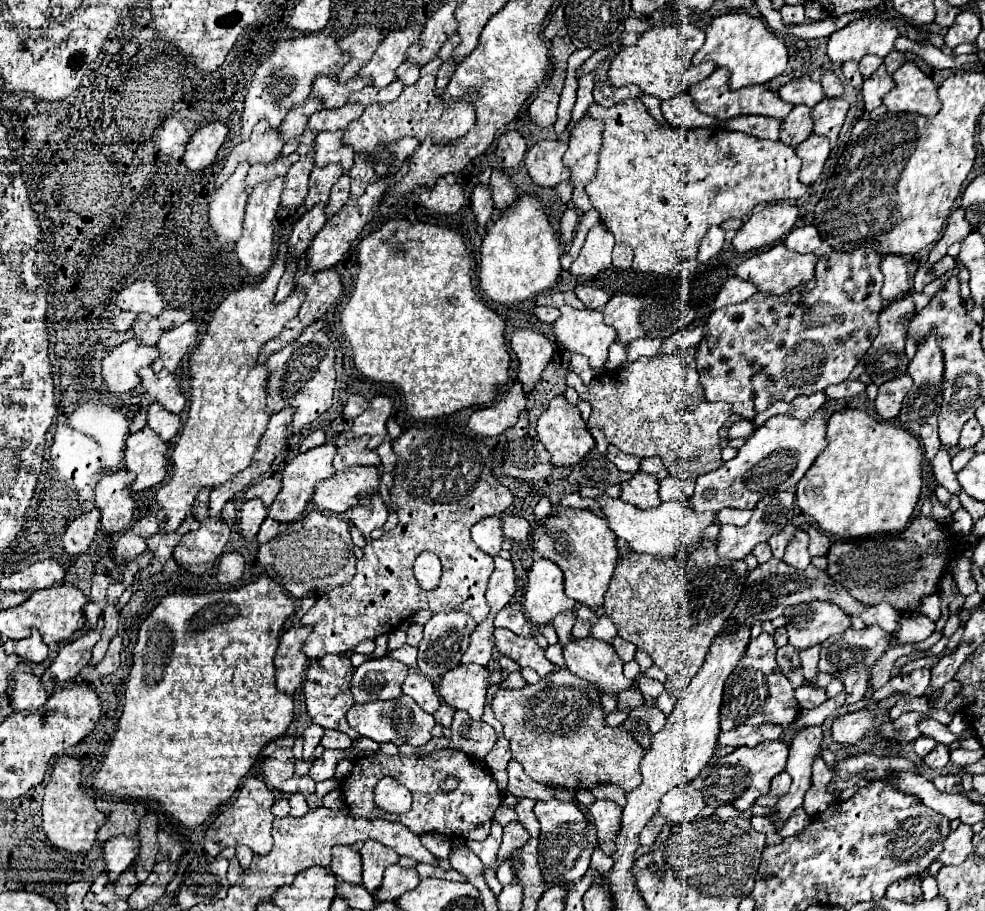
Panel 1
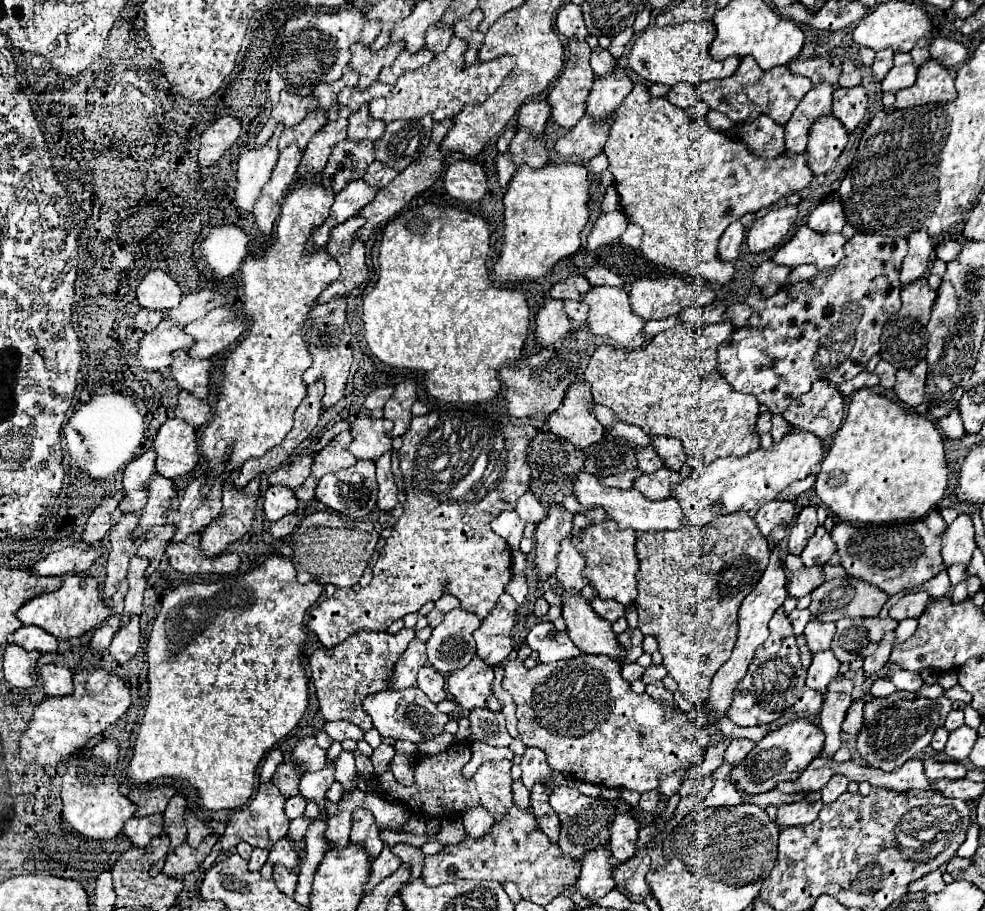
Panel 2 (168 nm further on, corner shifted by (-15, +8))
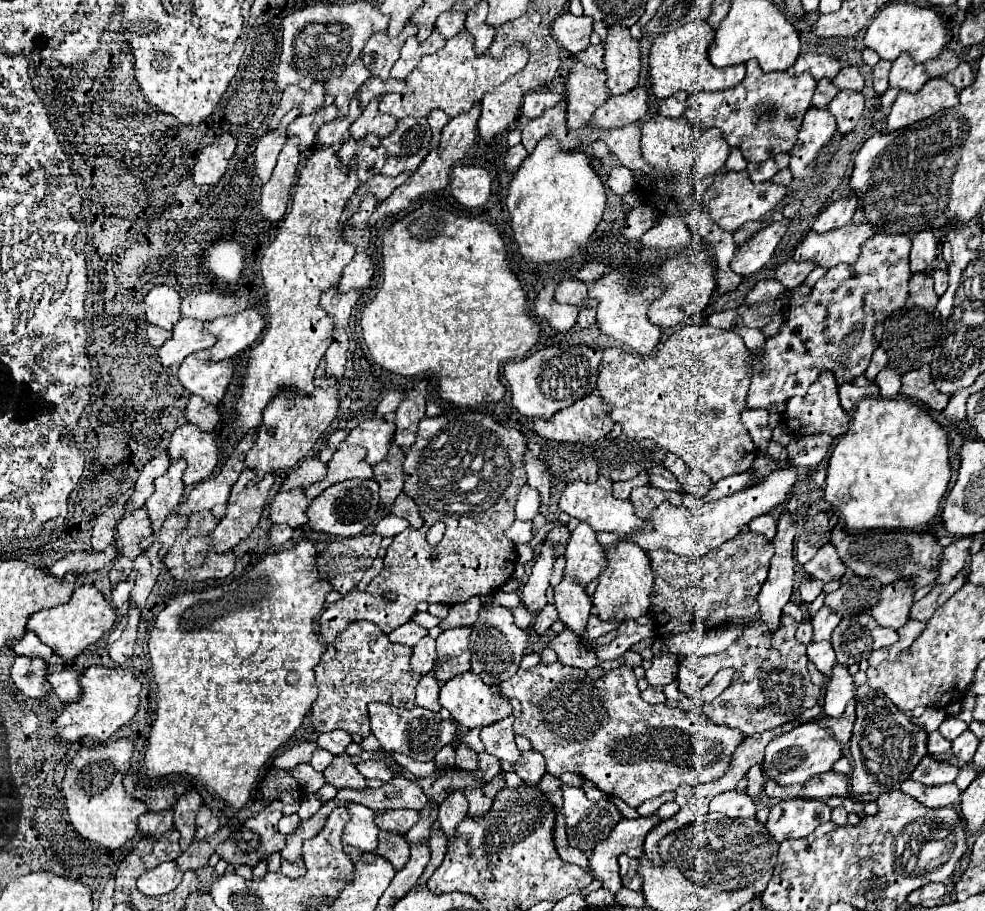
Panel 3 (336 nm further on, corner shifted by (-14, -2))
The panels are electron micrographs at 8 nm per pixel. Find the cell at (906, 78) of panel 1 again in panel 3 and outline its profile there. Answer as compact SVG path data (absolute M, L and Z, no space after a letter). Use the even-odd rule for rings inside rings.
M932 78L914 94L906 90L898 94L886 118L886 130L894 132L900 128L906 128L914 122L930 118L938 110L956 106L956 104L958 104L956 88L944 78Z

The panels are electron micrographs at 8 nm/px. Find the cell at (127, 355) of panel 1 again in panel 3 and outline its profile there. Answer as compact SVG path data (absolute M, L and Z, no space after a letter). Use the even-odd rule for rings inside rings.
M180 318L172 330L172 338L164 342L158 350L156 360L162 366L180 364L188 354L214 346L214 336L206 334L208 322L198 322L194 318Z

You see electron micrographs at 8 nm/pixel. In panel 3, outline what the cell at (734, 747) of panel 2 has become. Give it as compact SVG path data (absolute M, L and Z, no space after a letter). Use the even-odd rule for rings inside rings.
M752 766L752 768L748 770L746 778L748 778L746 794L748 794L748 796L752 796L752 798L760 796L760 794L764 792L764 782L766 782L766 776L764 776L764 772L760 770L760 766Z

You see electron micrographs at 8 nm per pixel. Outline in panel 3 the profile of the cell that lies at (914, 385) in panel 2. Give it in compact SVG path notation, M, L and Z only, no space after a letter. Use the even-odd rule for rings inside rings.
M922 366L918 370L906 372L902 376L900 394L908 396L908 398L914 398L914 400L920 400L920 402L924 402L928 408L932 408L936 412L944 410L948 400L950 400L948 394L942 394L934 386L934 380L932 380L932 374L930 374L930 366Z

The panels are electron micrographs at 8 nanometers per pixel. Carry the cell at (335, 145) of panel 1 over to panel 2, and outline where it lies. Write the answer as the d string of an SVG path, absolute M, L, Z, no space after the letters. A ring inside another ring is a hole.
M363 106L357 112L349 116L349 128L347 128L347 140L379 140L383 136L385 124L381 120L369 118L369 108Z

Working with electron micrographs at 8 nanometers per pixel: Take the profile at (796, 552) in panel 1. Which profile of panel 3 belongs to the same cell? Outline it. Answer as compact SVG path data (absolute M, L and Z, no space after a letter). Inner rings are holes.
M824 544L818 554L804 564L804 570L822 582L832 582L840 580L846 572L846 566L840 562L840 556L836 554L836 548L832 544Z

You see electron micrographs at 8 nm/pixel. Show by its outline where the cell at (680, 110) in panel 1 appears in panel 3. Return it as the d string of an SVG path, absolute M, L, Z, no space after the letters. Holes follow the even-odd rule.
M676 92L674 96L662 100L658 112L660 112L662 116L668 116L668 118L680 118L680 116L684 114L686 100L688 100L688 94L686 94L686 92Z

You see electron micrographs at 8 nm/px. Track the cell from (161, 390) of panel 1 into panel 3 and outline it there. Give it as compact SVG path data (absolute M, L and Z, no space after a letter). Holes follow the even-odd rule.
M196 352L184 358L178 370L178 378L188 392L202 396L206 402L218 404L234 378L234 362L212 362L208 354Z

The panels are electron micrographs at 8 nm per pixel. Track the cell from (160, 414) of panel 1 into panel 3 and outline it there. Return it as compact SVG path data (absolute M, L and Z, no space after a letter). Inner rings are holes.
M190 396L188 400L188 406L186 406L186 418L190 424L196 424L200 426L202 430L214 430L216 424L220 422L220 414L218 414L218 408L214 404L206 404L204 398L198 398L198 396Z

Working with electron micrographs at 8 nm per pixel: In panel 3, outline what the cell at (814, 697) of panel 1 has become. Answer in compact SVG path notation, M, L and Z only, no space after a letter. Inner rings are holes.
M812 642L812 644L808 644L808 658L816 664L816 668L826 678L830 678L832 666L836 664L836 654L834 654L830 642Z

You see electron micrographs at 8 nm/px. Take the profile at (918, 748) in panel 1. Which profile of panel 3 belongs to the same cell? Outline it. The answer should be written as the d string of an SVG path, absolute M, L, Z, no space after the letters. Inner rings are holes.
M938 730L928 734L926 746L928 746L928 754L932 754L932 756L938 756L938 754L944 754L950 750L950 742L946 738L942 738L942 734Z

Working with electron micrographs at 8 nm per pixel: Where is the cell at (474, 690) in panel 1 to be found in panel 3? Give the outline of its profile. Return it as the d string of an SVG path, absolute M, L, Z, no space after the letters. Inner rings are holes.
M464 672L464 674L458 674L454 680L444 682L440 688L438 700L440 700L440 706L446 708L458 724L462 724L464 728L470 728L470 730L486 726L486 724L494 724L512 714L510 702L504 700L502 696L498 696L494 692L494 688L486 686L482 682L482 678L478 678L478 674L474 674L474 672Z

